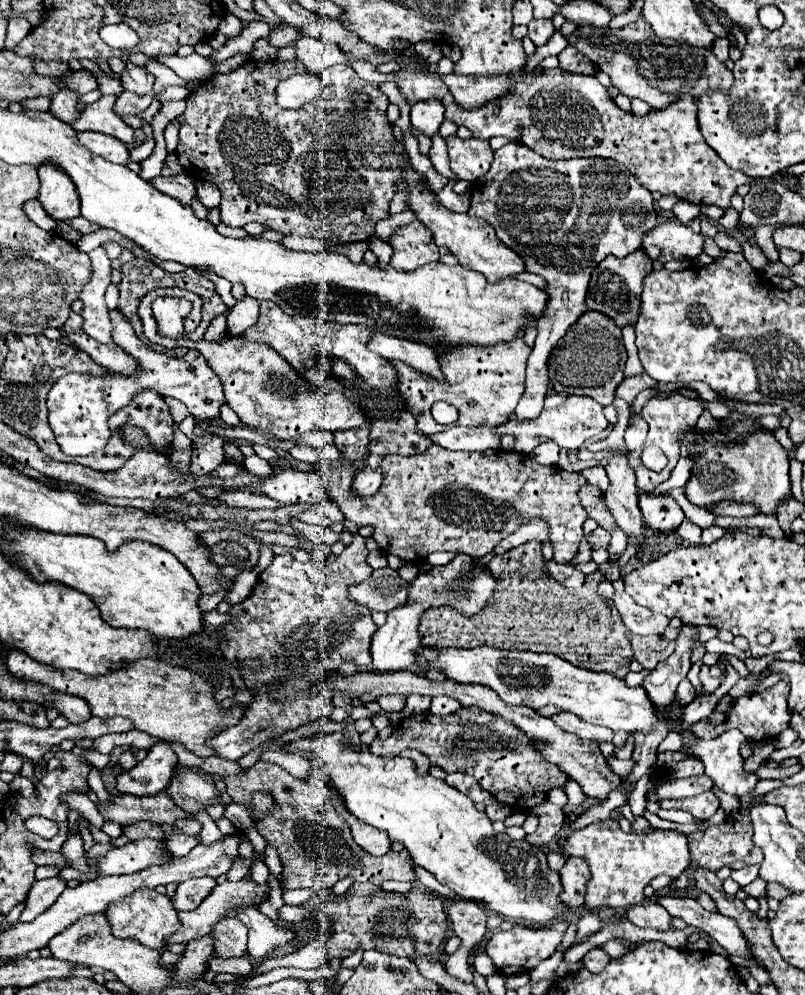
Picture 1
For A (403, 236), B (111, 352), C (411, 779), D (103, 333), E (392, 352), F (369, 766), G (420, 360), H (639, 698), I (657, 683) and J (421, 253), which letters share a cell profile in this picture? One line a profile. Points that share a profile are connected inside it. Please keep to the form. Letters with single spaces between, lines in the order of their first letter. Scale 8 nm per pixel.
A J
B
C F
D
E G
H
I

